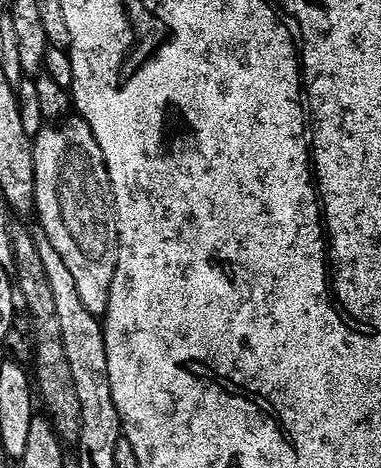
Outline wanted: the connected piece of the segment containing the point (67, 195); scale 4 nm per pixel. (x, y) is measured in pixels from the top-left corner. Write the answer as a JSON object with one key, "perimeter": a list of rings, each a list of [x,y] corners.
{"perimeter":[[[78,115],[72,116],[62,123],[48,124],[35,136],[33,144],[35,147],[33,151],[33,163],[35,164],[35,213],[37,218],[39,217],[38,228],[47,236],[49,243],[53,243],[53,247],[57,247],[57,255],[61,255],[61,259],[65,259],[65,267],[69,267],[73,279],[77,279],[77,295],[81,295],[81,303],[85,303],[85,311],[89,311],[95,317],[102,319],[107,315],[109,291],[113,287],[113,275],[117,271],[117,259],[119,258],[119,221],[115,217],[115,196],[111,193],[111,180],[109,179],[109,171],[105,163],[105,155],[101,155],[101,147],[89,127],[89,123]]]}

